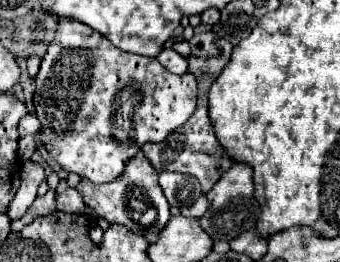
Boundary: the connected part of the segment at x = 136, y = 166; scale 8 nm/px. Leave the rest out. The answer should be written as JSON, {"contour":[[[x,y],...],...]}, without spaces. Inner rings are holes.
{"contour":[[[142,150],[126,164],[122,176],[118,176],[112,184],[100,184],[92,188],[92,182],[82,178],[76,190],[82,194],[84,204],[94,208],[100,218],[104,218],[110,224],[124,224],[132,232],[144,236],[148,242],[154,242],[158,238],[158,232],[170,220],[170,204],[160,192],[158,172],[152,168]]]}

